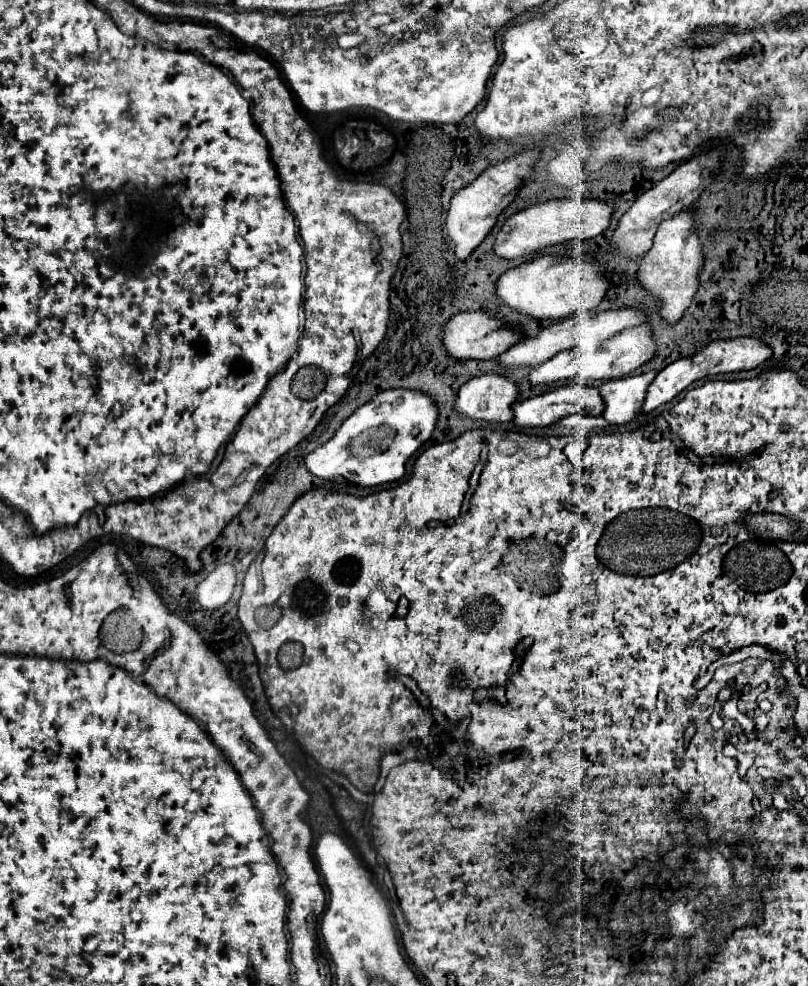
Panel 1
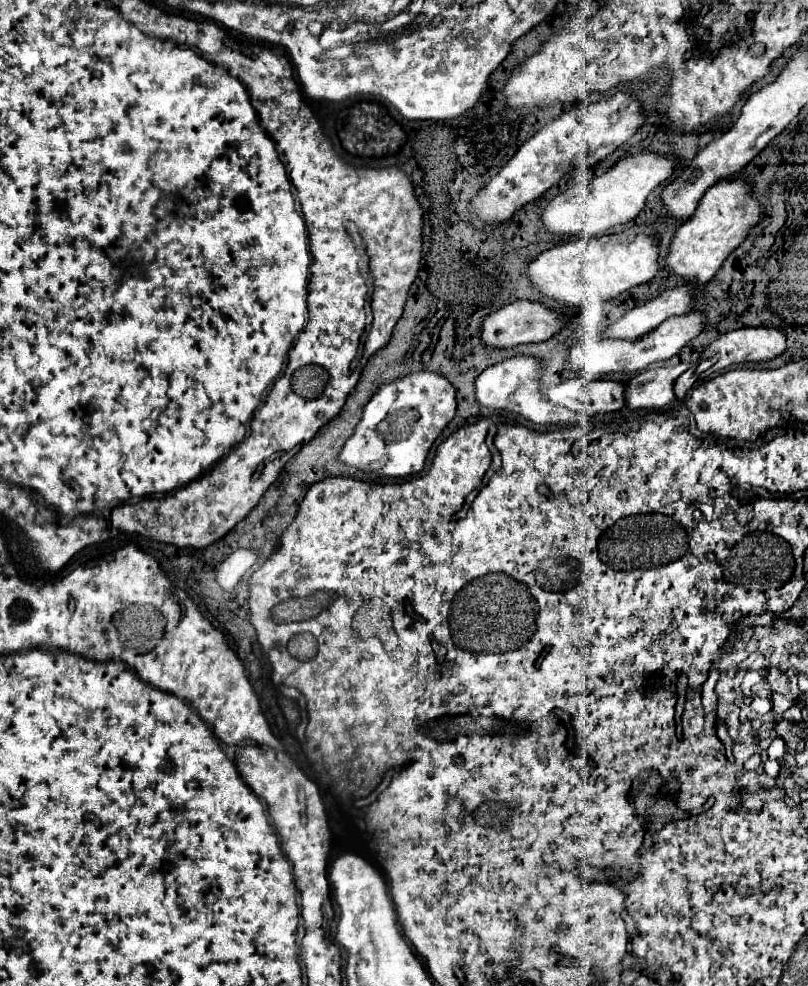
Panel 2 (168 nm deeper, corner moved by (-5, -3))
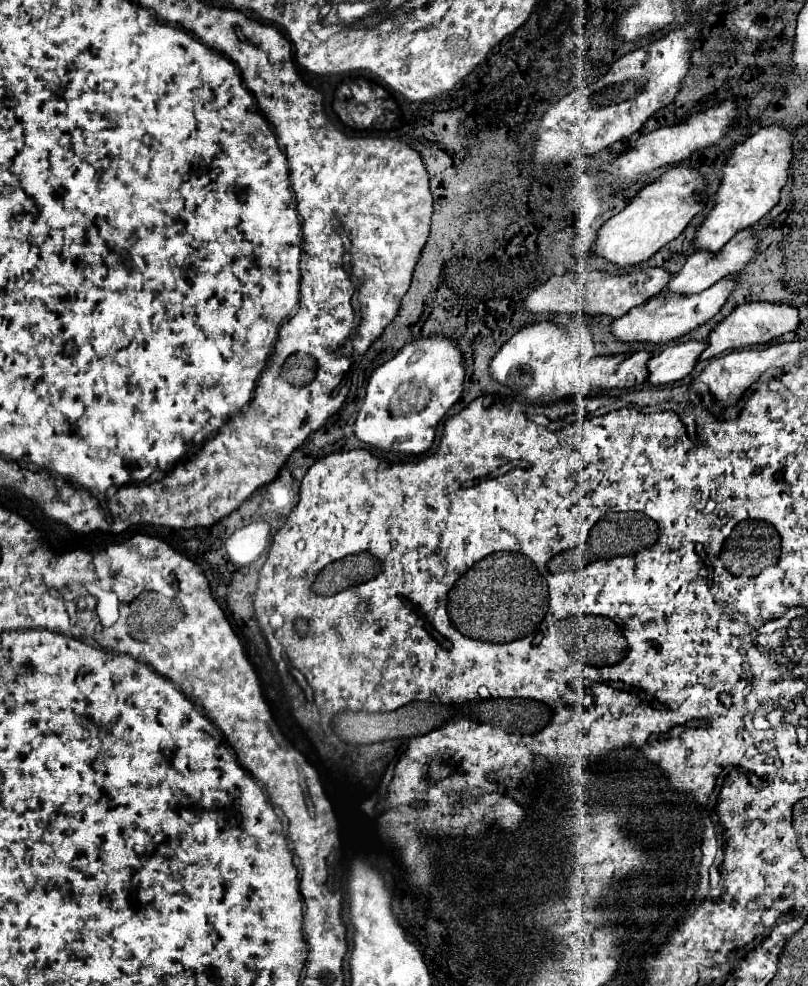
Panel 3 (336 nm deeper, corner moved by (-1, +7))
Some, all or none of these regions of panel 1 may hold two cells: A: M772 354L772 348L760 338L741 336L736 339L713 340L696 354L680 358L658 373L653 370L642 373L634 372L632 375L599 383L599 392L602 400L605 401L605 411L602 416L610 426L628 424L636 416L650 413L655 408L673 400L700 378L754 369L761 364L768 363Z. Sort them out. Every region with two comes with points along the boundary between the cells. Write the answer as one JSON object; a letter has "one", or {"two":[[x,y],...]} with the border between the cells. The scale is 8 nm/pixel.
{"A":{"two":[[658,373],[648,385],[641,407],[642,413]]}}

